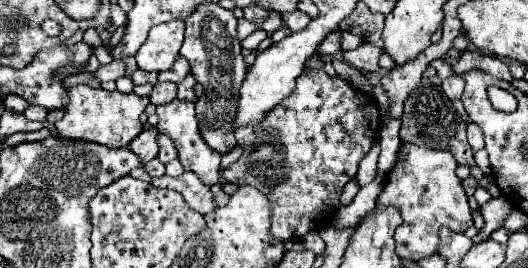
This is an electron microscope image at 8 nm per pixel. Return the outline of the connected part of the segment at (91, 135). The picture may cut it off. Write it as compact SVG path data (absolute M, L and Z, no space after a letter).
M77 84L69 88L69 106L65 108L65 116L57 122L57 132L63 138L87 140L95 144L103 144L107 148L125 148L129 142L143 132L143 124L139 122L141 112L149 104L147 96L137 96L135 92L123 94L119 90L107 92L103 88L91 88L87 84Z

